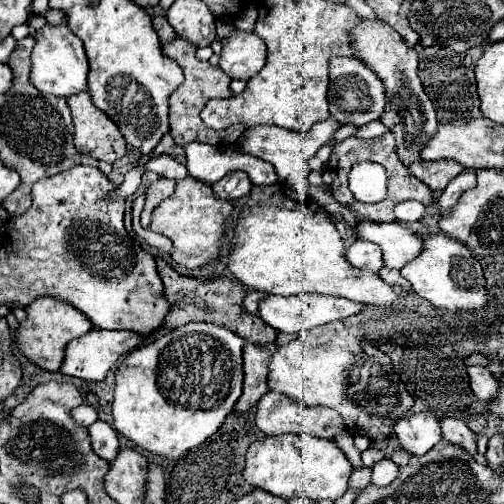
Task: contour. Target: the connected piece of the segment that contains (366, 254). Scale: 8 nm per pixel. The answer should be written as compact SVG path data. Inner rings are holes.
M354 241L346 249L346 261L354 265L356 269L366 269L366 271L376 271L376 273L384 265L380 247L374 243L366 243L366 241Z

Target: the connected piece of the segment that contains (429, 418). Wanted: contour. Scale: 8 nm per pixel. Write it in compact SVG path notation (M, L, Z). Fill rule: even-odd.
M416 413L398 419L398 423L394 425L394 433L400 447L412 455L428 453L442 439L440 423L430 413Z

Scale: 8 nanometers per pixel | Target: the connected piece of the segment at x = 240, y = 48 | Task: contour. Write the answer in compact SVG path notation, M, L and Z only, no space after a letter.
M234 29L222 45L220 67L232 79L248 81L266 63L266 43L254 33Z

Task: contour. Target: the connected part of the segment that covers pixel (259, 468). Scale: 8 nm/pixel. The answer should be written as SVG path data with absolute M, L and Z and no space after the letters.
M276 435L264 437L250 445L246 453L244 479L268 493L274 493L282 499L308 497L312 501L320 499L338 499L348 491L348 479L352 475L352 463L348 457L334 445L334 441L310 435Z

